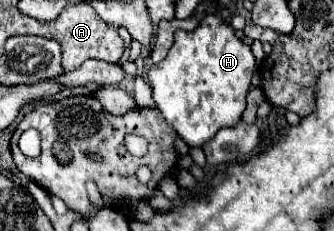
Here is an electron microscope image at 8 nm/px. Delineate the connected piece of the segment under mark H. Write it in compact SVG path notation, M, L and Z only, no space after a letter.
M206 16L206 18L200 22L200 26L198 26L196 30L192 30L192 32L178 30L178 32L174 34L174 38L176 38L176 40L174 40L174 46L170 48L168 56L166 56L160 64L154 64L154 66L150 68L150 72L148 72L148 84L150 84L152 90L154 90L154 102L156 102L156 108L162 112L164 120L166 120L166 122L178 132L178 136L180 136L190 148L202 148L206 142L210 142L210 140L214 138L214 134L216 134L220 128L224 128L224 126L236 126L236 124L240 122L242 112L244 112L244 108L246 108L246 94L248 94L248 90L250 90L250 82L252 82L252 76L254 76L256 60L254 60L254 56L252 56L250 46L244 44L240 38L236 38L234 28L228 26L226 22L222 22L218 16Z

